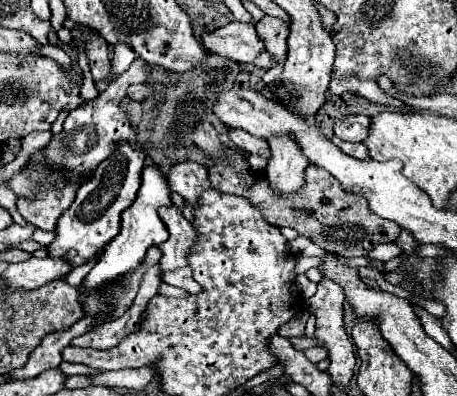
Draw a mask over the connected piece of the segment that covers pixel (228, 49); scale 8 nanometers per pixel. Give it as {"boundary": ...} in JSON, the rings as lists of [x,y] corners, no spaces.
{"boundary":[[[231,22],[215,32],[203,34],[201,44],[207,52],[219,54],[235,62],[253,62],[253,58],[265,50],[253,24]]]}

